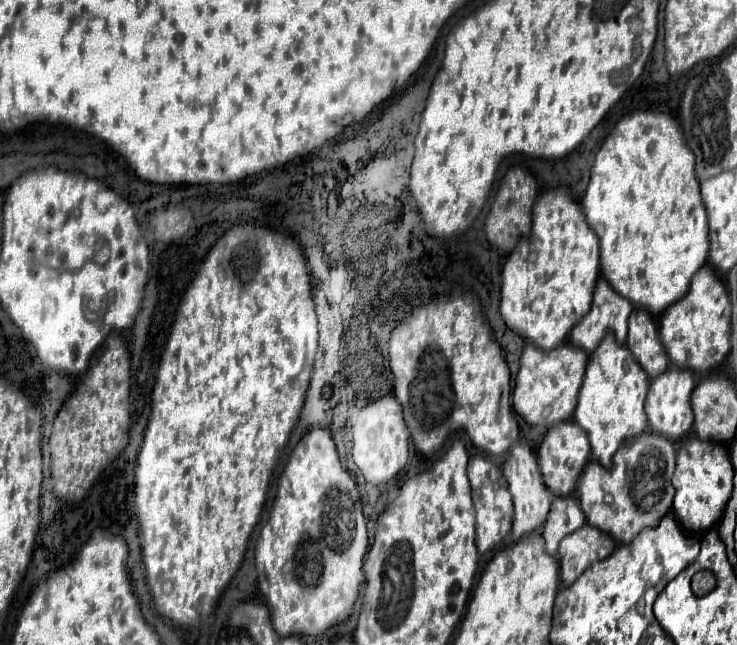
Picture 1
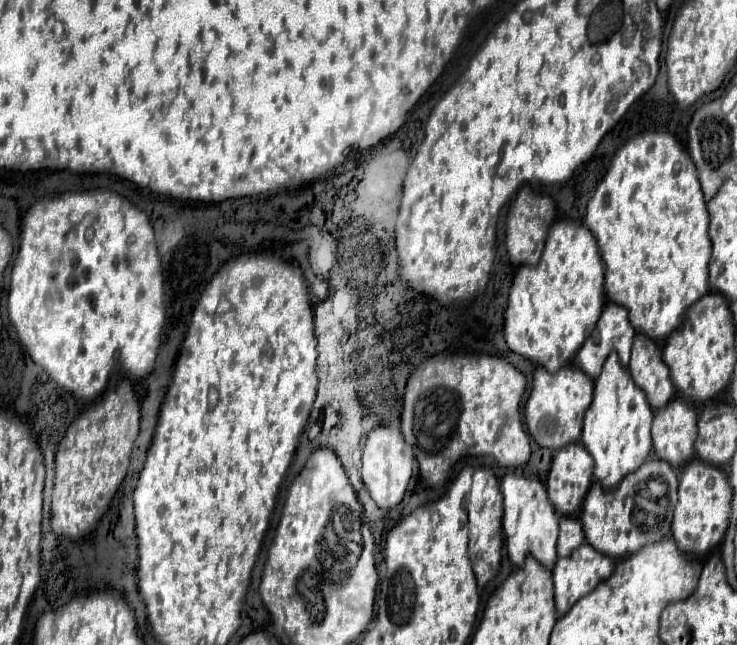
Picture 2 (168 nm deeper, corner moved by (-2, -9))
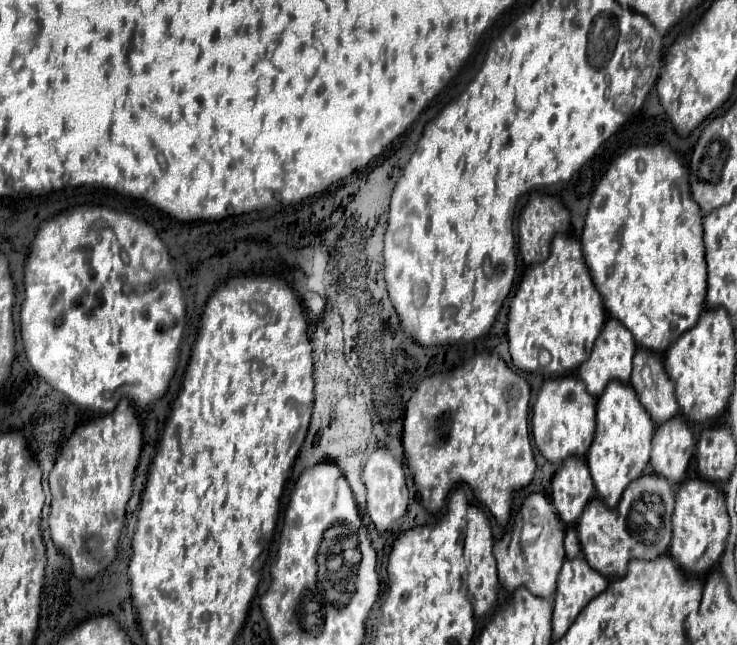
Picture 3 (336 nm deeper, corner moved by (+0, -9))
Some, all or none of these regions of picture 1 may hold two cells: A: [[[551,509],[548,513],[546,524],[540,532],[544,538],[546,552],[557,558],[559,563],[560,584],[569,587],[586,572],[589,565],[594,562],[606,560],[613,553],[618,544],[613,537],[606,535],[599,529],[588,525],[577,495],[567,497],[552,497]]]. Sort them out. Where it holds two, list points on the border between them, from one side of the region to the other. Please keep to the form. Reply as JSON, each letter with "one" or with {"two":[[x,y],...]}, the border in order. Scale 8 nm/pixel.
{"A":{"two":[[586,524],[566,534],[559,541],[556,556]]}}

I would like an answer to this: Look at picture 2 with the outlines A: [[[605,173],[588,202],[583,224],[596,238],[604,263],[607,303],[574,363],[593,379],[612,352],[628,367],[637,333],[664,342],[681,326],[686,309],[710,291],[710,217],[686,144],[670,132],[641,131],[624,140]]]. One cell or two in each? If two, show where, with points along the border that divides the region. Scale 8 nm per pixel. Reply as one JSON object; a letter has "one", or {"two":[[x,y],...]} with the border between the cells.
{"A":{"two":[[607,301],[613,300],[623,307],[627,312],[628,321],[637,332]]}}

